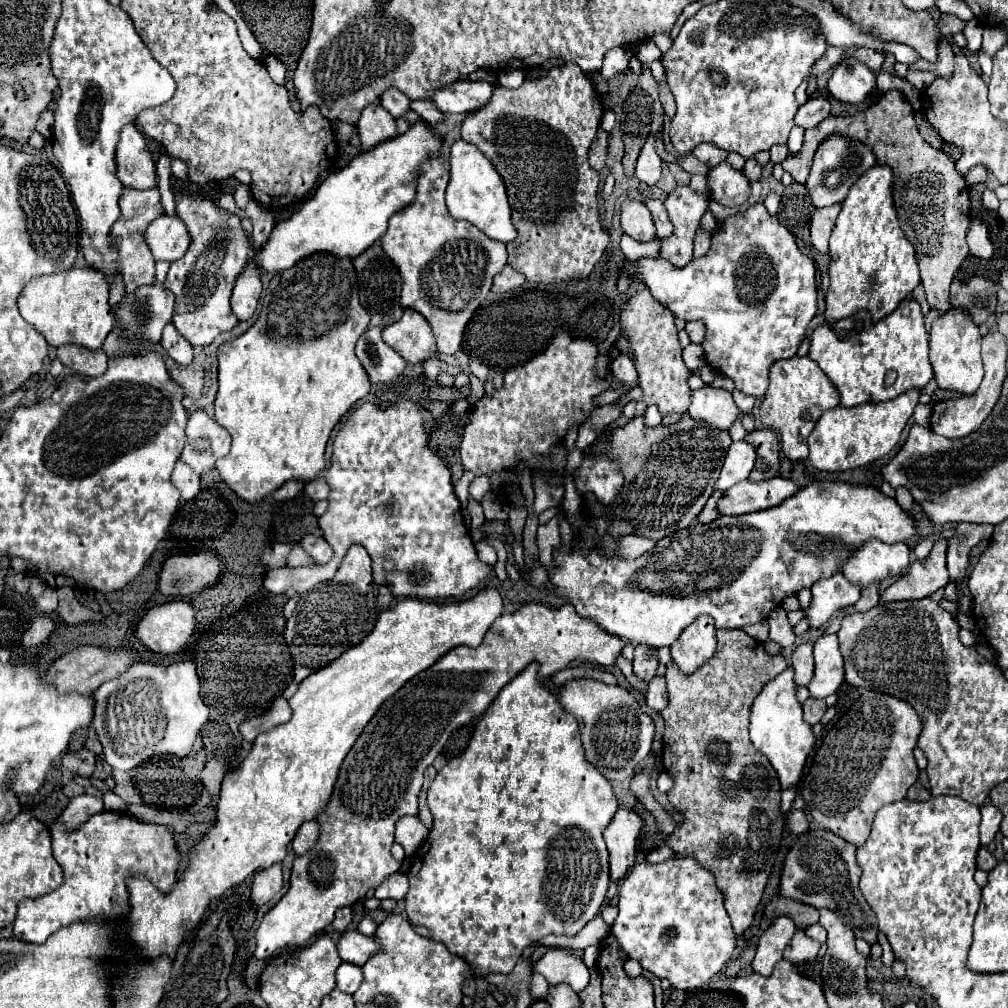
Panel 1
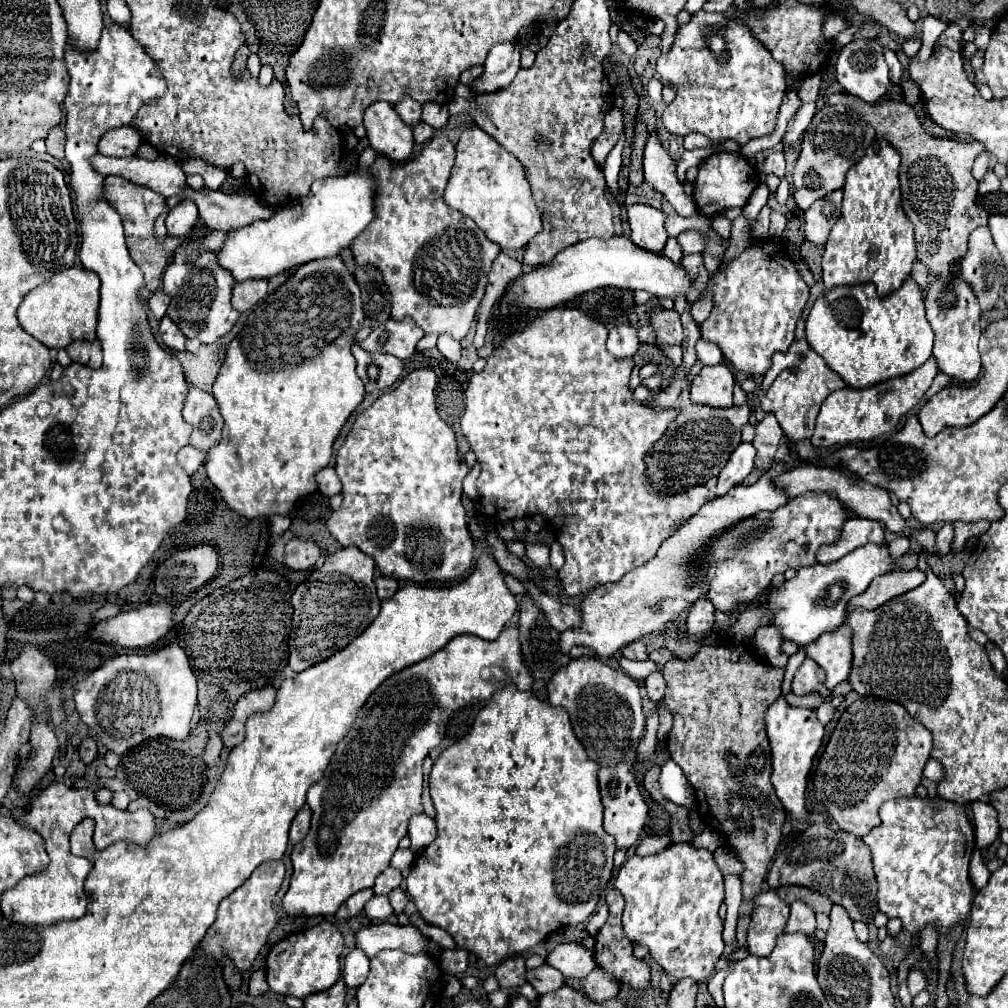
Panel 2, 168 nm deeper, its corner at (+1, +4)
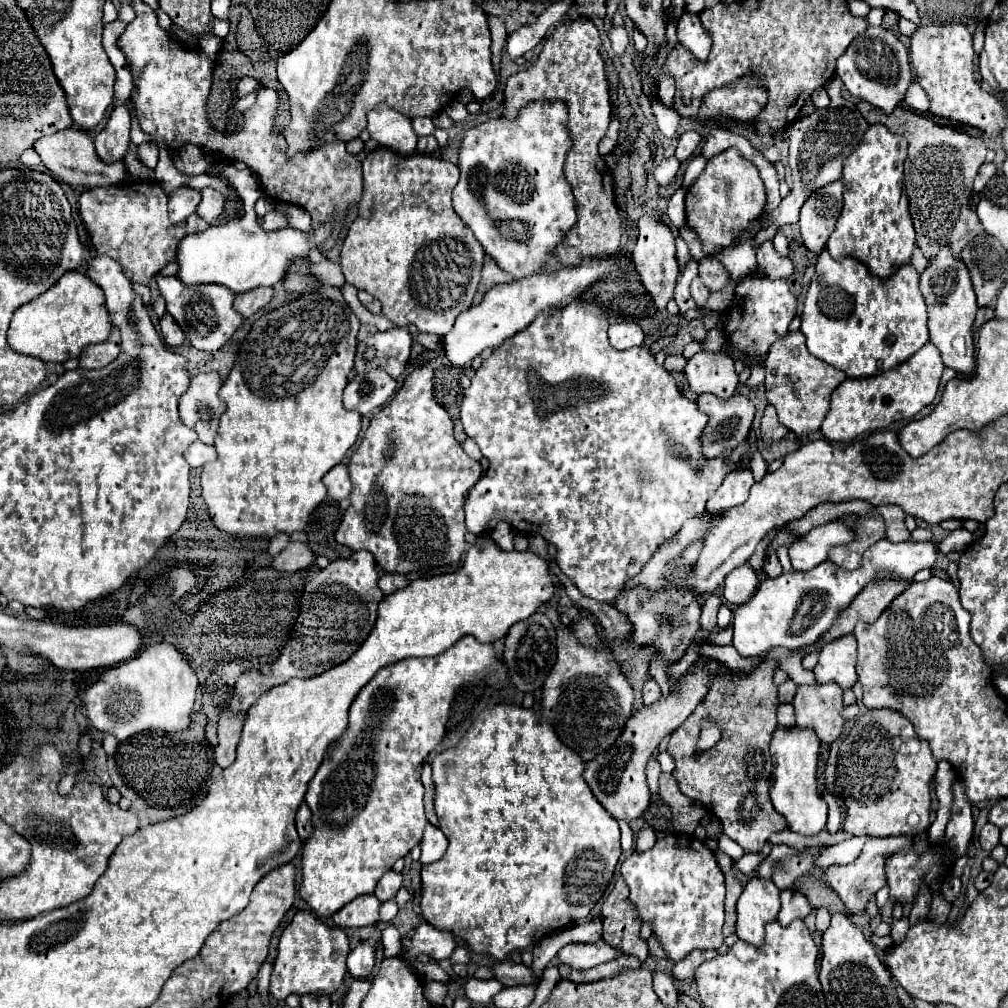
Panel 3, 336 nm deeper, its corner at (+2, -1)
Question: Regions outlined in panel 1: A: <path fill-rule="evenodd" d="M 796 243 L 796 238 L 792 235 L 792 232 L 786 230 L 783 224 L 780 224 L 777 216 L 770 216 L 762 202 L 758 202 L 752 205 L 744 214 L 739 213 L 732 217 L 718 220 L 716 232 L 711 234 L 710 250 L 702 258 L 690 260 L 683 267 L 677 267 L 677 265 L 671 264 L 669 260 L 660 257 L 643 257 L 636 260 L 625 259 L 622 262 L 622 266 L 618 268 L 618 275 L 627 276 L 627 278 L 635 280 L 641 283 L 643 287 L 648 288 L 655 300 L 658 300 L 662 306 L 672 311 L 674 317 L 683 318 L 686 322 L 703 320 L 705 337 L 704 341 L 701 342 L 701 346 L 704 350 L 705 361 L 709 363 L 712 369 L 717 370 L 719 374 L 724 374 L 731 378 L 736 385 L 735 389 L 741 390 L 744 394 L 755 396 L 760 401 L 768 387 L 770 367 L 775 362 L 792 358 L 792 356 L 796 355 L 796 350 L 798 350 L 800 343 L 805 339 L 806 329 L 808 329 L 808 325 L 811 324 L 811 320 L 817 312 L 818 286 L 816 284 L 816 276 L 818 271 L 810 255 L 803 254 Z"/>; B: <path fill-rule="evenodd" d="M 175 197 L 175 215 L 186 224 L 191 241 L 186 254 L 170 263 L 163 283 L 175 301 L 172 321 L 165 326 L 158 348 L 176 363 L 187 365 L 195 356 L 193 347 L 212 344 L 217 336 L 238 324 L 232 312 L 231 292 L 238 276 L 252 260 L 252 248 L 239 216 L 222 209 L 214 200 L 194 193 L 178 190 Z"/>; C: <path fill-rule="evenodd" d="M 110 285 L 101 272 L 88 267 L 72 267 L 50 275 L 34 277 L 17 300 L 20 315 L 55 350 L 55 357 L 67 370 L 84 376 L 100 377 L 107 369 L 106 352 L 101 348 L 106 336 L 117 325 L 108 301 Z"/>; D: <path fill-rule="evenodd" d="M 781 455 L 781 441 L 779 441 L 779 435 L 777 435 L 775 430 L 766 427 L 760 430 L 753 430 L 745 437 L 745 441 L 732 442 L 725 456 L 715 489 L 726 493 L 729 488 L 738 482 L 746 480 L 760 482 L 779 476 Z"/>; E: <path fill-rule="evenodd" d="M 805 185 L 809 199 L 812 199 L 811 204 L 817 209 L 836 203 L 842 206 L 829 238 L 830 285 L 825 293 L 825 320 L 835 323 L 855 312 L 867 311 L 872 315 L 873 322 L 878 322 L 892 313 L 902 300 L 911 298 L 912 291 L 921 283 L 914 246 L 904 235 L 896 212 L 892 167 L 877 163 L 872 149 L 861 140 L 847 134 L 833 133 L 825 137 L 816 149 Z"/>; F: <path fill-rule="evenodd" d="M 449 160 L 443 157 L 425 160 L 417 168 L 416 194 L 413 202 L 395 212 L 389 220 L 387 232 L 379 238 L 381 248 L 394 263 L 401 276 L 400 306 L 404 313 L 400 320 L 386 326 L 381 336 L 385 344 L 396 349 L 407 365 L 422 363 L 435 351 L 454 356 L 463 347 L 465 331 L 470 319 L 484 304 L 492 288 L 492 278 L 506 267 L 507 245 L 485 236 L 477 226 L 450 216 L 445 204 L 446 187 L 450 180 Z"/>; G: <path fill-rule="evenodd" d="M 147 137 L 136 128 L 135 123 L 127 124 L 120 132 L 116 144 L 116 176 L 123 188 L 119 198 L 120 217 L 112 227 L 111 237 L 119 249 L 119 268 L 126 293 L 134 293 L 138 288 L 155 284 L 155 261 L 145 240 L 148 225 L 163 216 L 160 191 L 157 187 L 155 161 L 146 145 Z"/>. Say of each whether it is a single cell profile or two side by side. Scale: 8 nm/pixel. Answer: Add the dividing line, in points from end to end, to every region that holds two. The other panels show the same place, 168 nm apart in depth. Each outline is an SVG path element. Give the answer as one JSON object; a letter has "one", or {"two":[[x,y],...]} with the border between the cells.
{"A":"one","B":{"two":[[171,322],[181,335],[192,347]]},"C":{"two":[[100,348],[90,349],[75,343],[64,343],[55,350]]},"D":{"two":[[745,441],[753,447],[756,455],[754,465],[749,473],[749,479]]},"E":{"two":[[877,163],[868,168],[851,185],[847,194],[840,202]]},"F":{"two":[[404,309],[410,308],[418,312],[427,321],[435,340],[436,350]]},"G":{"two":[[123,186],[128,185],[136,189],[156,186]]}}

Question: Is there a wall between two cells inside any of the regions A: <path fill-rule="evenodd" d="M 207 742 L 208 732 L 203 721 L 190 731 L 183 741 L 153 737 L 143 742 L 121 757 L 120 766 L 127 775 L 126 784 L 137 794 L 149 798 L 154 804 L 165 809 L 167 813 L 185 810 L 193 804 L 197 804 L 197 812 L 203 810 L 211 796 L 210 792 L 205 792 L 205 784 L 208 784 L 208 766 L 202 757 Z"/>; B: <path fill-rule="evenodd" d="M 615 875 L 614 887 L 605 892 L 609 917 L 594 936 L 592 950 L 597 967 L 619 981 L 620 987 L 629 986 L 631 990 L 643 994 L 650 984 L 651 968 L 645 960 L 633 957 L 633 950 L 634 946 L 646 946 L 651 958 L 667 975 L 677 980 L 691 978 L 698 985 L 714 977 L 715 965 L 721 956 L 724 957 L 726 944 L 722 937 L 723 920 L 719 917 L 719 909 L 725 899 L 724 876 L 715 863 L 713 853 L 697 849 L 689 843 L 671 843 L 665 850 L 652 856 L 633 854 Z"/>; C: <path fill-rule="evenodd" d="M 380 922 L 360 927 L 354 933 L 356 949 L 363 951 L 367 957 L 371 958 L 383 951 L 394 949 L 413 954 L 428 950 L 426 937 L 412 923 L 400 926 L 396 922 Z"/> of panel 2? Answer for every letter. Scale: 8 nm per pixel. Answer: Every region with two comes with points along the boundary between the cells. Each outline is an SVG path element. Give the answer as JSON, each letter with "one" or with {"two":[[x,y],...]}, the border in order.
{"A":"one","B":{"two":[[613,887],[623,898],[621,927],[624,936],[633,946]]},"C":"one"}

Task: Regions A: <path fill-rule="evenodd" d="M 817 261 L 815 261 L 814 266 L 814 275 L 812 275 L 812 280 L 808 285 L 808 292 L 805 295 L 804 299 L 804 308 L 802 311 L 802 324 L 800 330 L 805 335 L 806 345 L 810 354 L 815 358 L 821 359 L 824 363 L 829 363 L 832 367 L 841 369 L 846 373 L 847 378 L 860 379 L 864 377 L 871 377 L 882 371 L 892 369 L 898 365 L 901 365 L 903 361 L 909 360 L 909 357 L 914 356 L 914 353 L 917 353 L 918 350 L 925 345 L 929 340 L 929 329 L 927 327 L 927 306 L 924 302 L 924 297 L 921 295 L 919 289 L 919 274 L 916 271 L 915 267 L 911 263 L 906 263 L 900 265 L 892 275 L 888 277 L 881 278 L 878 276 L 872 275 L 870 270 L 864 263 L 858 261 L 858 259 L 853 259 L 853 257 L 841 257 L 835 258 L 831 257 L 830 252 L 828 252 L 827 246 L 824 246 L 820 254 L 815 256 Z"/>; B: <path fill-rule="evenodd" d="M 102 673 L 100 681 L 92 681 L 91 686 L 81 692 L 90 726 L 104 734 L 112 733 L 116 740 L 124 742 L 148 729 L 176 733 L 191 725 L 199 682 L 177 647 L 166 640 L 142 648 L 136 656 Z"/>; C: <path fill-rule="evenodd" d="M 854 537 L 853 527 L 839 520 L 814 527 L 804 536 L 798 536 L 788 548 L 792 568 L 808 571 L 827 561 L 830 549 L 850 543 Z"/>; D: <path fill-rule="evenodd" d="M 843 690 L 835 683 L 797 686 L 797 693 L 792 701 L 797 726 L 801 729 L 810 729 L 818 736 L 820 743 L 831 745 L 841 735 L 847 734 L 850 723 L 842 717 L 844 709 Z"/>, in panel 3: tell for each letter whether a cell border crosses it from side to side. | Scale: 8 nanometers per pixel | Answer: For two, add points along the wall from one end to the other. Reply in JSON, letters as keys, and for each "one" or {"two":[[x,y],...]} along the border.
{"A":"one","B":"one","C":"one","D":"one"}

